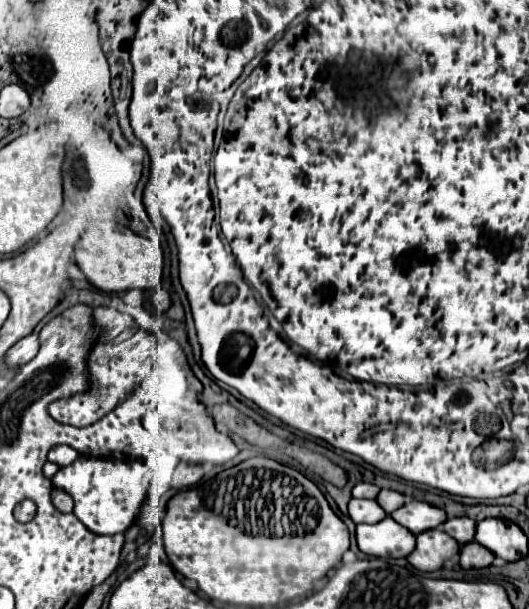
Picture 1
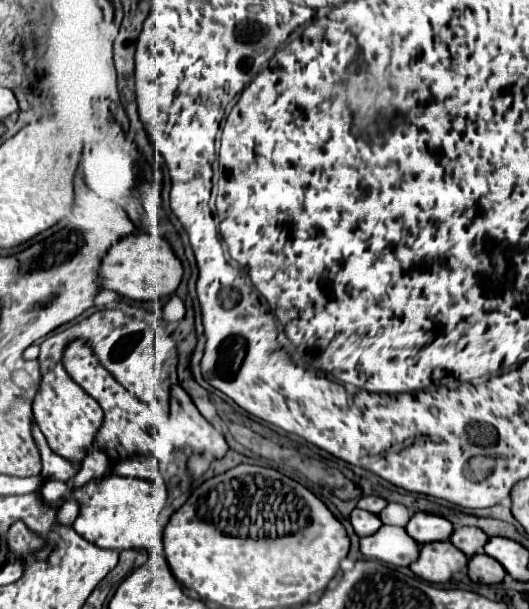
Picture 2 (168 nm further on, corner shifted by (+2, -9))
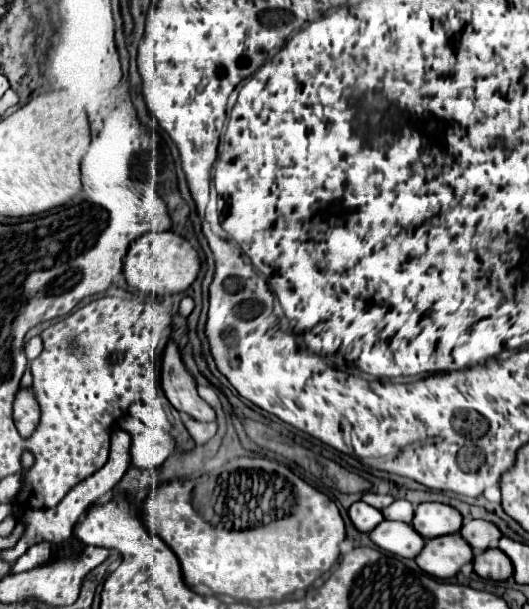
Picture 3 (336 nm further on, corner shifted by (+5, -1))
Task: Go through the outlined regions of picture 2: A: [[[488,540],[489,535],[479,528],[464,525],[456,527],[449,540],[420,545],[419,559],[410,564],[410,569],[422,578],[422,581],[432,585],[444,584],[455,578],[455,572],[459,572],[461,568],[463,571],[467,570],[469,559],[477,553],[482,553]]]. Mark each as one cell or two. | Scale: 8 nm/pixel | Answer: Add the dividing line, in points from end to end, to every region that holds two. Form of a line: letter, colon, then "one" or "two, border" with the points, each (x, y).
A: two, border (449, 539), (459, 549), (469, 558)

